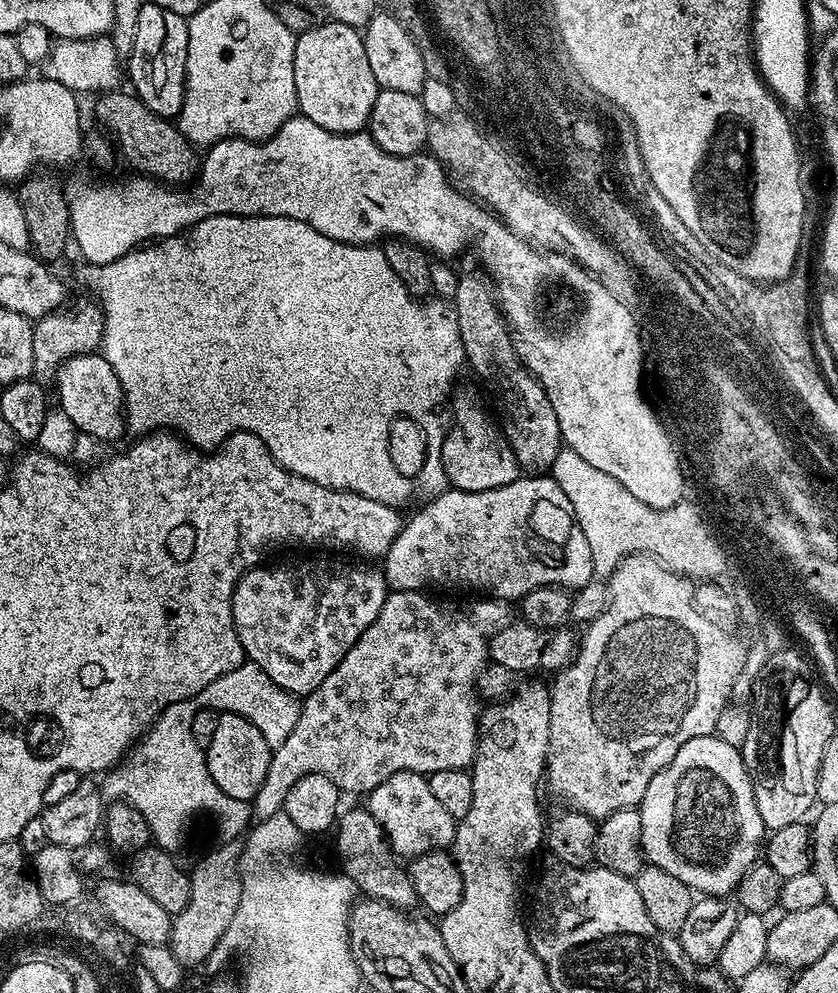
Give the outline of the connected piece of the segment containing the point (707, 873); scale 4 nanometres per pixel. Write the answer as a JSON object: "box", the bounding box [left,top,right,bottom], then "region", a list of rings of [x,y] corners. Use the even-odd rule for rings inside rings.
{"box":[639,734,766,898],"region":[[[715,734],[702,738],[690,738],[674,754],[674,758],[646,786],[646,794],[639,802],[642,818],[642,846],[647,863],[658,866],[674,878],[686,882],[693,893],[708,898],[724,898],[735,893],[742,878],[757,863],[762,845],[766,840],[766,829],[758,806],[754,802],[752,779],[744,765],[741,749],[728,745]]]}

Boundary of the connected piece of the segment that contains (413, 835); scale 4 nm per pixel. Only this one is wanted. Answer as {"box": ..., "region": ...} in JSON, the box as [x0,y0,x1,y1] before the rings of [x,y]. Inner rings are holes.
{"box":[366,772,457,858],"region":[[[399,772],[367,793],[366,807],[382,826],[384,837],[397,857],[415,858],[428,852],[439,852],[452,847],[457,821],[446,814],[445,808],[430,794],[428,776],[419,772]]]}

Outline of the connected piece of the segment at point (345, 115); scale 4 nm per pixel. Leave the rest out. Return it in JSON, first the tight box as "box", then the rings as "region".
{"box":[294,22,380,132],"region":[[[325,22],[296,37],[294,46],[294,86],[299,115],[318,122],[331,132],[359,132],[367,129],[380,85],[370,70],[363,35],[357,29]]]}

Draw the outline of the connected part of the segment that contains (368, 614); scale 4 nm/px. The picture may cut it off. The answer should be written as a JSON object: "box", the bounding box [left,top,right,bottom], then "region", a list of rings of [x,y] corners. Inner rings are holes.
{"box":[232,560,390,698],"region":[[[344,560],[267,564],[248,569],[236,583],[232,591],[232,621],[245,657],[257,664],[282,690],[303,698],[326,682],[326,674],[342,662],[366,626],[378,618],[378,610],[382,610],[390,585],[379,567],[367,568],[364,564],[347,564]]]}

